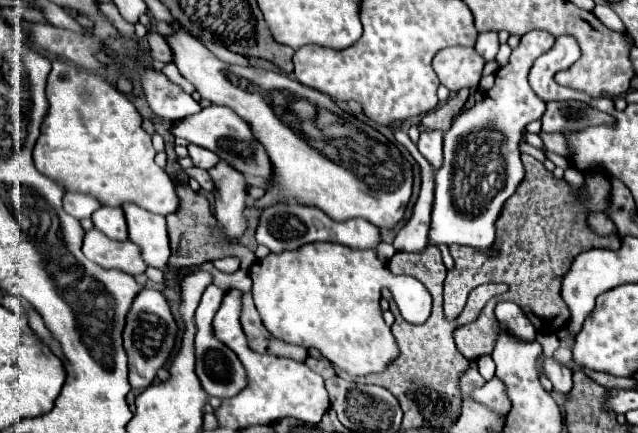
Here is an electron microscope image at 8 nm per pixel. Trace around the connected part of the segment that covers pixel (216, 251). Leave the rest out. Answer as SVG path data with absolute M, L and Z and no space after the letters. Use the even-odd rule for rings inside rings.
M173 177L173 183L177 187L177 195L179 195L179 209L177 213L167 215L167 229L169 229L169 239L171 239L171 257L169 257L169 265L173 267L193 267L193 265L201 265L213 259L221 259L227 255L235 255L241 259L241 269L247 271L251 267L251 263L255 261L253 251L249 251L247 247L243 247L241 243L231 245L229 241L223 241L217 233L215 233L215 217L211 213L209 201L205 199L205 195L193 191L185 181L179 181L177 177Z

